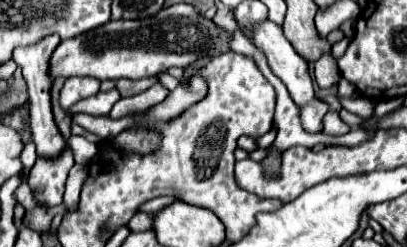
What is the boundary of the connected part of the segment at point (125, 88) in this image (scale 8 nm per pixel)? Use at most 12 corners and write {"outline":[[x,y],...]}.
{"outline":[[119,79],[117,91],[121,97],[133,97],[157,83],[149,79]]}

